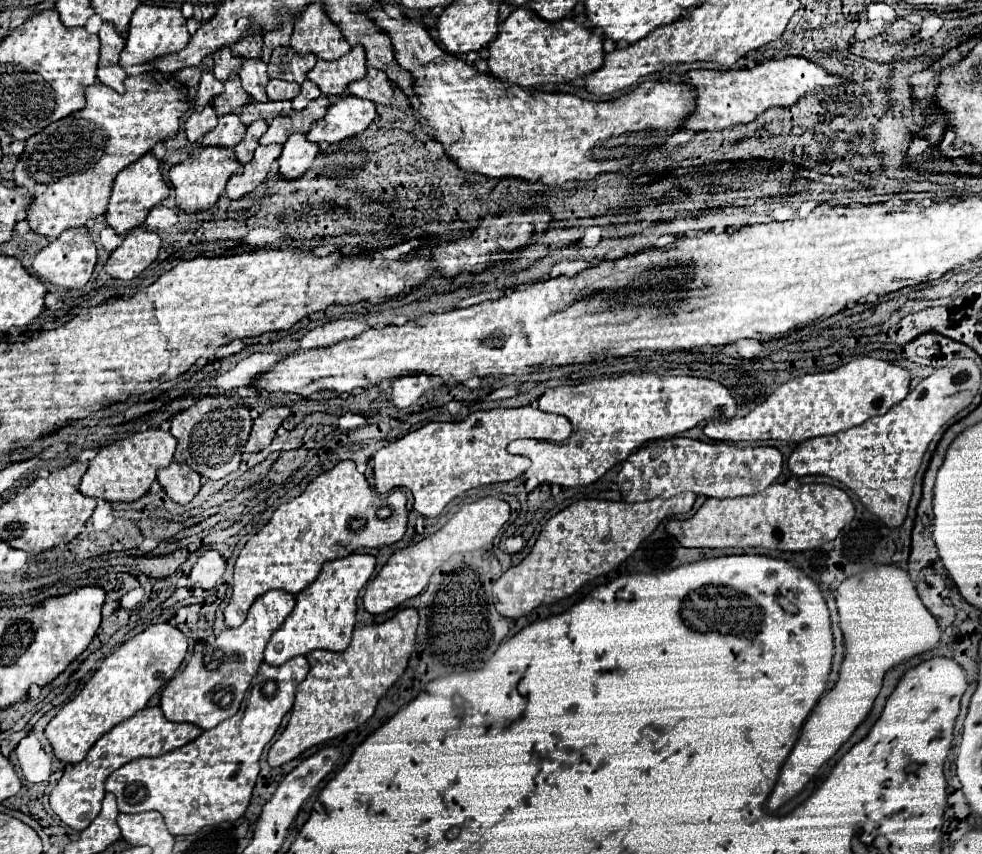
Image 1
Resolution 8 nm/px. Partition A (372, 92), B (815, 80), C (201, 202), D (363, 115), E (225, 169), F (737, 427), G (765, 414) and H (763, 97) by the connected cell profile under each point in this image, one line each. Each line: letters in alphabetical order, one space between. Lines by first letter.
A
B H
C E
D
F G

